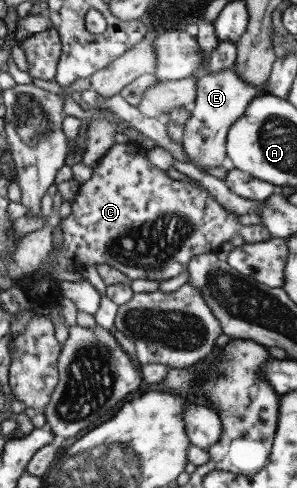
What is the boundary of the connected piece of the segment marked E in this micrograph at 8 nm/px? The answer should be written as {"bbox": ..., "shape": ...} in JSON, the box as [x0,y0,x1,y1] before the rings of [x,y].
{"bbox":[181,70,256,168],"shape":[[[219,70],[219,72],[207,73],[201,76],[196,82],[196,97],[191,103],[190,117],[183,126],[181,148],[183,154],[190,162],[199,168],[217,168],[220,166],[221,160],[225,158],[225,137],[230,124],[233,124],[239,116],[243,114],[245,107],[249,101],[256,95],[254,86],[243,84],[241,78],[237,78],[237,74],[231,70]]]}

